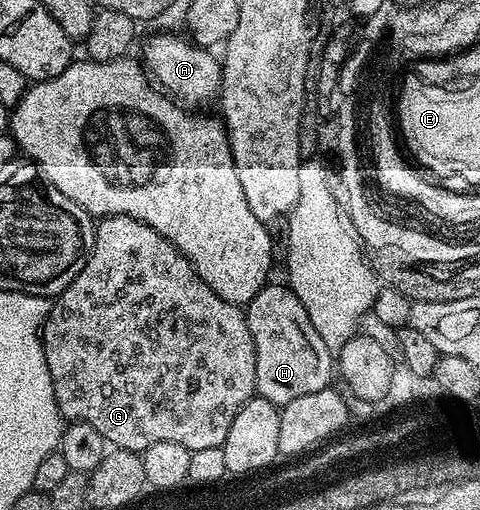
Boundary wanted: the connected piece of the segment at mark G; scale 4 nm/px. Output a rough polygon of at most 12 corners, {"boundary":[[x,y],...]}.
{"boundary":[[132,216],[42,324],[63,419],[222,446],[243,307]]}

